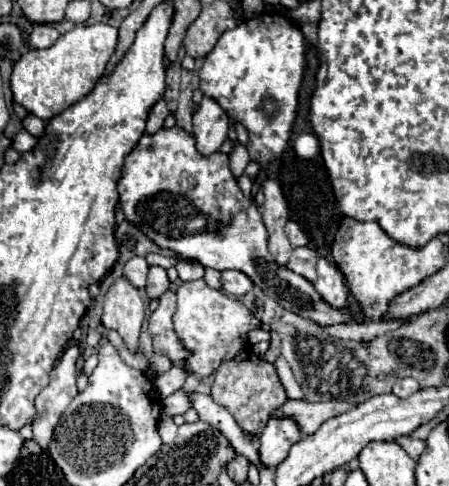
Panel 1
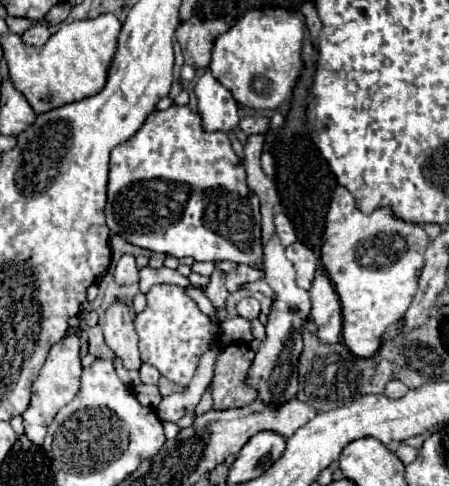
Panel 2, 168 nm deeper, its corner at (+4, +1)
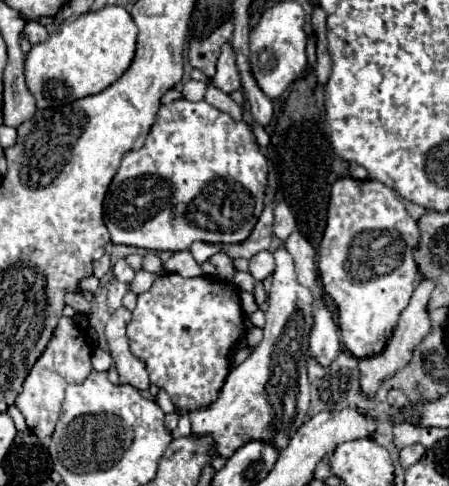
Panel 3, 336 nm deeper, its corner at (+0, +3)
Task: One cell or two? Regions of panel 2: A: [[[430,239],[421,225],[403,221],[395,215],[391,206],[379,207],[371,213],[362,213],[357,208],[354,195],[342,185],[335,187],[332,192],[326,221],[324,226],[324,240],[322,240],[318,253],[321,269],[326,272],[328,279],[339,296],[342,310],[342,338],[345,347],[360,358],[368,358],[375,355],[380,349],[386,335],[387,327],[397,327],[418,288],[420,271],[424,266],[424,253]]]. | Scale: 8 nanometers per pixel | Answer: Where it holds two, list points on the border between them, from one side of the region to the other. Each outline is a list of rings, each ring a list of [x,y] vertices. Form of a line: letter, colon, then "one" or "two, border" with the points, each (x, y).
A: one

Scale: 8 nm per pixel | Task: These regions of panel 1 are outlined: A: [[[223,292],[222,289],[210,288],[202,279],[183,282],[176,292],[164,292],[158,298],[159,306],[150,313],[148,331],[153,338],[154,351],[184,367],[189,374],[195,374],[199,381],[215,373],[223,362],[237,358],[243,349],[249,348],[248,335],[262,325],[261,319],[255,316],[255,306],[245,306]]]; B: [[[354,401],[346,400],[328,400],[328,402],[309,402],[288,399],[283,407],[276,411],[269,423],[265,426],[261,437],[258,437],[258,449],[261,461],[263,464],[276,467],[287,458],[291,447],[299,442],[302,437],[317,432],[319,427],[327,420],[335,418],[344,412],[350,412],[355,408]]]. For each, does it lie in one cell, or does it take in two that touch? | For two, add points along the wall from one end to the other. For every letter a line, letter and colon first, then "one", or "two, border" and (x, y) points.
A: two, border (176, 292), (175, 308), (171, 318), (174, 332), (187, 353), (183, 361), (184, 366)
B: two, border (273, 416), (290, 415), (298, 425), (302, 436)

